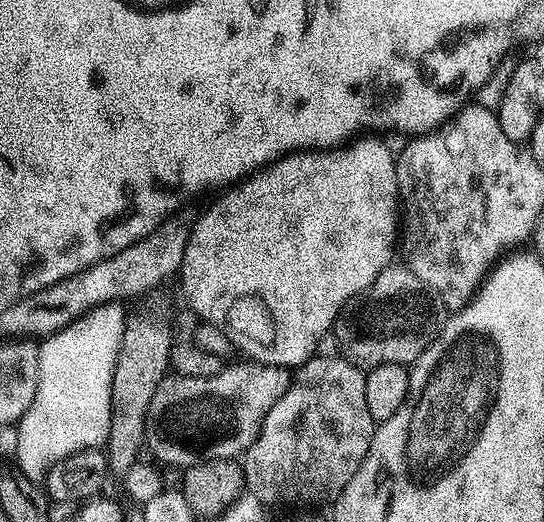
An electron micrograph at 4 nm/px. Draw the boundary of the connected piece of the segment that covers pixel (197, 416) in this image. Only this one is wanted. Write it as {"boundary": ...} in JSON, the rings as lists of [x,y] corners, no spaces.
{"boundary":[[[250,360],[239,361],[243,362],[237,363],[236,366],[224,365],[217,376],[198,378],[172,373],[161,380],[149,404],[143,437],[146,449],[151,449],[150,457],[156,463],[167,468],[186,468],[201,461],[218,458],[238,459],[251,447],[253,440],[257,440],[261,424],[265,416],[269,416],[269,408],[273,408],[273,404],[277,404],[277,400],[285,396],[285,392],[291,387],[293,374],[286,366],[270,366],[264,362]]]}

